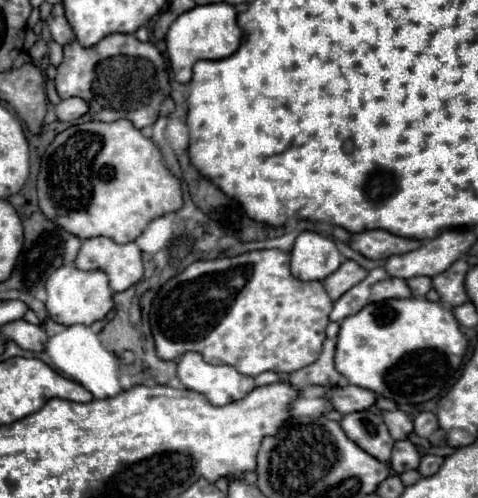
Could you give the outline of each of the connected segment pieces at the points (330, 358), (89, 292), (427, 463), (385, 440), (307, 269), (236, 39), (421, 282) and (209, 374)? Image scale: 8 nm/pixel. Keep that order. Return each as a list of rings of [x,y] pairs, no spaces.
[[[326,338],[320,358],[310,366],[292,372],[290,384],[298,386],[298,388],[304,388],[308,384],[330,384],[330,386],[344,384],[342,374],[334,368],[334,350],[336,350],[336,342]]]
[[[64,264],[48,278],[46,292],[48,292],[46,310],[48,310],[50,318],[64,326],[70,326],[70,324],[92,326],[94,322],[102,320],[114,308],[114,302],[112,302],[114,292],[108,286],[108,276],[100,270],[82,272],[82,270],[74,268],[72,264]]]
[[[428,454],[428,456],[422,458],[422,462],[420,462],[420,466],[418,466],[418,472],[420,472],[422,476],[432,476],[432,474],[438,472],[438,468],[442,466],[442,462],[444,462],[442,456]]]
[[[352,412],[342,418],[340,426],[346,432],[346,436],[354,440],[362,450],[370,452],[370,456],[382,462],[388,462],[394,448],[394,440],[380,414]]]
[[[302,232],[292,248],[292,274],[298,280],[324,280],[334,274],[342,264],[342,254],[338,252],[332,238]]]
[[[206,4],[184,12],[166,34],[166,50],[176,82],[190,82],[192,66],[198,60],[220,60],[232,56],[240,46],[242,30],[236,24],[236,10],[230,4]]]
[[[418,276],[418,278],[410,278],[408,286],[416,298],[424,298],[428,290],[432,290],[432,280],[428,276]]]
[[[186,352],[178,360],[178,378],[184,388],[204,394],[214,406],[242,400],[256,386],[254,378],[236,372],[228,364],[208,364],[198,352]]]

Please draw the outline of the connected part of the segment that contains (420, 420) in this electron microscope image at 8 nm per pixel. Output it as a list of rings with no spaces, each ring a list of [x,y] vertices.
[[[422,412],[414,418],[414,432],[418,436],[428,438],[436,428],[438,428],[438,418],[434,412]]]

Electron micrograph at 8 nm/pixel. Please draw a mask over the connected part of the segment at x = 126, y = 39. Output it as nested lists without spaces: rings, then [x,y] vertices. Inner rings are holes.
[[[110,34],[96,46],[84,48],[78,40],[64,46],[64,60],[58,66],[56,90],[60,98],[78,96],[90,104],[88,116],[96,122],[130,120],[136,128],[152,126],[162,102],[170,96],[168,68],[152,42],[140,42],[134,34]]]

